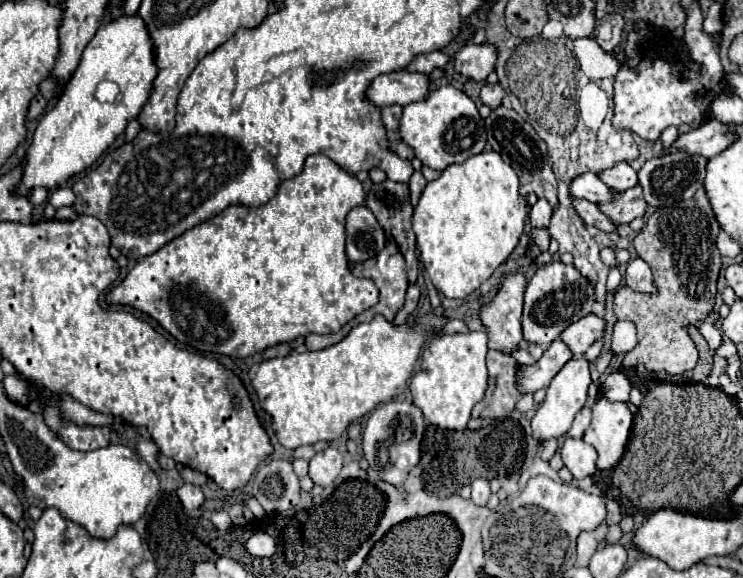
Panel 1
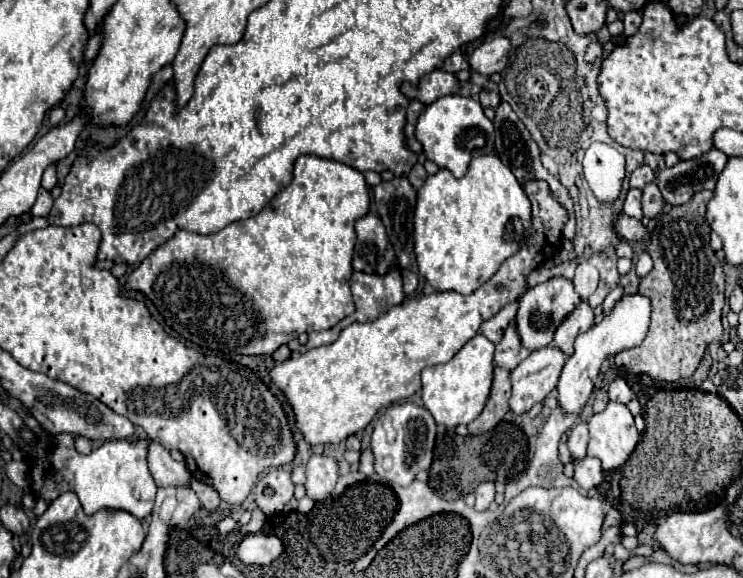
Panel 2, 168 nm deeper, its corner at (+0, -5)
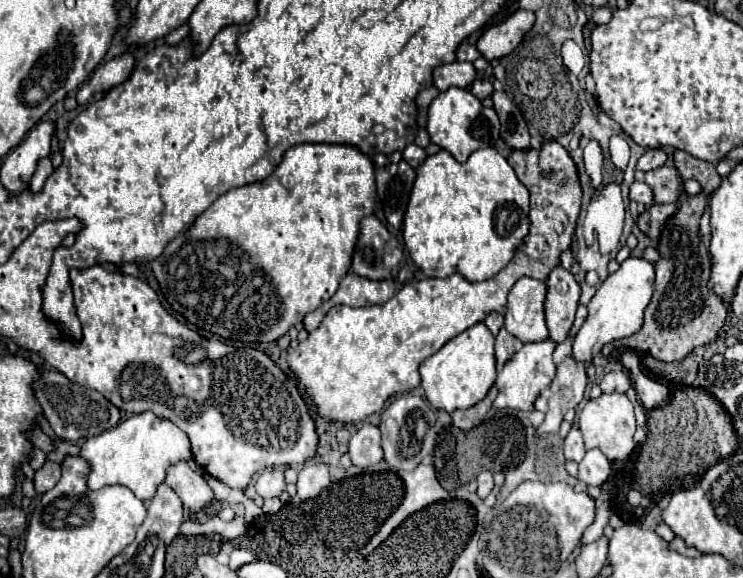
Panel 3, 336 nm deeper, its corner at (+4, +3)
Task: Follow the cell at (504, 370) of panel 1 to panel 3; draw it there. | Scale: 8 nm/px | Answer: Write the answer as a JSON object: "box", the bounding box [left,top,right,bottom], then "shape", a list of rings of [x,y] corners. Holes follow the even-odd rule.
{"box":[452,386,498,430],"shape":[[[492,386],[490,392],[488,392],[488,396],[486,396],[484,400],[480,400],[478,404],[474,404],[472,408],[452,412],[452,424],[454,424],[456,428],[460,428],[460,430],[470,430],[470,428],[478,426],[478,424],[484,420],[486,412],[492,408],[492,402],[494,402],[494,398],[496,398],[496,392],[498,392],[498,388]]]}

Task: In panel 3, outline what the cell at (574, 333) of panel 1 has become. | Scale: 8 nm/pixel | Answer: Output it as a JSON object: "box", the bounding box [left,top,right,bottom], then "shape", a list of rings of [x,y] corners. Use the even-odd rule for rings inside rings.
{"box":[546,266,580,344],"shape":[[[556,266],[546,278],[546,286],[546,324],[550,330],[550,338],[560,344],[568,338],[570,328],[574,324],[574,314],[580,300],[580,284],[570,270]]]}

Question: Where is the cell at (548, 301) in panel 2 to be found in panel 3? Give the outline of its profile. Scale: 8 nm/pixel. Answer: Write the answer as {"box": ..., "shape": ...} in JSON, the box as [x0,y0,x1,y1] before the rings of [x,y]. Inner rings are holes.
{"box":[506,278,548,342],"shape":[[[520,278],[508,294],[506,330],[522,342],[540,342],[548,338],[544,320],[544,300],[548,288],[544,280]]]}

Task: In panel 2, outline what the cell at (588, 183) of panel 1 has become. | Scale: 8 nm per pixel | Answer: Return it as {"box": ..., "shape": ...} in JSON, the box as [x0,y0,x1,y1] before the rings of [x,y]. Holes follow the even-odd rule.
{"box":[624,188,642,220],"shape":[[[630,188],[628,196],[624,200],[624,214],[634,216],[638,220],[642,220],[642,192],[638,188]]]}

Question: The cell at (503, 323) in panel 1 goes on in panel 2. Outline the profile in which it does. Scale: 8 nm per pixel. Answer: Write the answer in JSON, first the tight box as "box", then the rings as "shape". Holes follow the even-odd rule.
{"box":[494,324,530,370],"shape":[[[510,324],[504,330],[500,344],[496,344],[496,358],[494,358],[496,366],[500,366],[504,370],[514,370],[524,358],[528,358],[528,354],[530,354],[530,350],[526,350],[520,344],[520,338],[518,338],[514,324]]]}

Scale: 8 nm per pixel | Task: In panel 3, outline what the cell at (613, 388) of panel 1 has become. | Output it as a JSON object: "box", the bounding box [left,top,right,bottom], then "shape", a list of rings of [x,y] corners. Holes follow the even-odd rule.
{"box":[600,370,632,394],"shape":[[[624,370],[608,372],[600,382],[602,392],[620,392],[620,394],[624,394],[630,386],[632,386],[630,376]]]}

